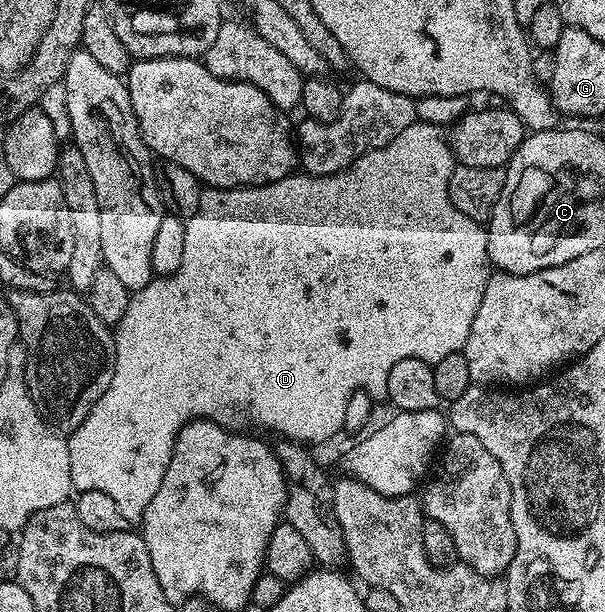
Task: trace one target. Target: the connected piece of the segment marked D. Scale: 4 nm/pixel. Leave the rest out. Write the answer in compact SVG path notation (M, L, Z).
M417 120L389 144L368 149L353 165L336 174L316 176L293 172L288 178L264 186L204 189L199 195L197 212L186 219L181 268L166 276L152 277L148 286L134 291L125 308L125 316L121 316L119 325L114 327L113 380L101 400L93 404L89 416L85 416L67 438L72 487L76 491L106 492L117 503L117 509L125 515L127 523L142 523L149 500L157 496L157 488L161 488L161 480L165 480L165 468L169 468L175 441L186 422L206 420L230 427L234 418L243 417L280 434L278 437L288 442L327 442L343 430L345 404L349 404L358 390L364 390L373 400L386 399L393 364L410 358L434 364L445 360L445 356L460 353L469 340L469 328L473 328L477 308L481 308L481 296L485 296L485 284L492 265L484 223L469 220L469 216L457 212L453 200L449 200L449 176L453 176L456 165L455 154L444 131L442 134L433 123Z

